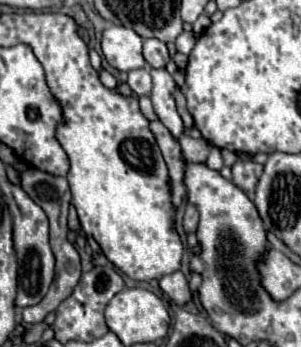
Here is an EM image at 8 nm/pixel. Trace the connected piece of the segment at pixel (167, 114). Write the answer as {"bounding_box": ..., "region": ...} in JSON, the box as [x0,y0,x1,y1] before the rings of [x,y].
{"bounding_box":[148,68,184,138],"region":[[[148,68],[154,88],[152,88],[152,104],[154,110],[160,118],[160,122],[172,132],[174,138],[178,138],[180,134],[184,134],[184,124],[182,118],[176,112],[176,104],[174,104],[174,78],[168,74],[166,68]]]}

